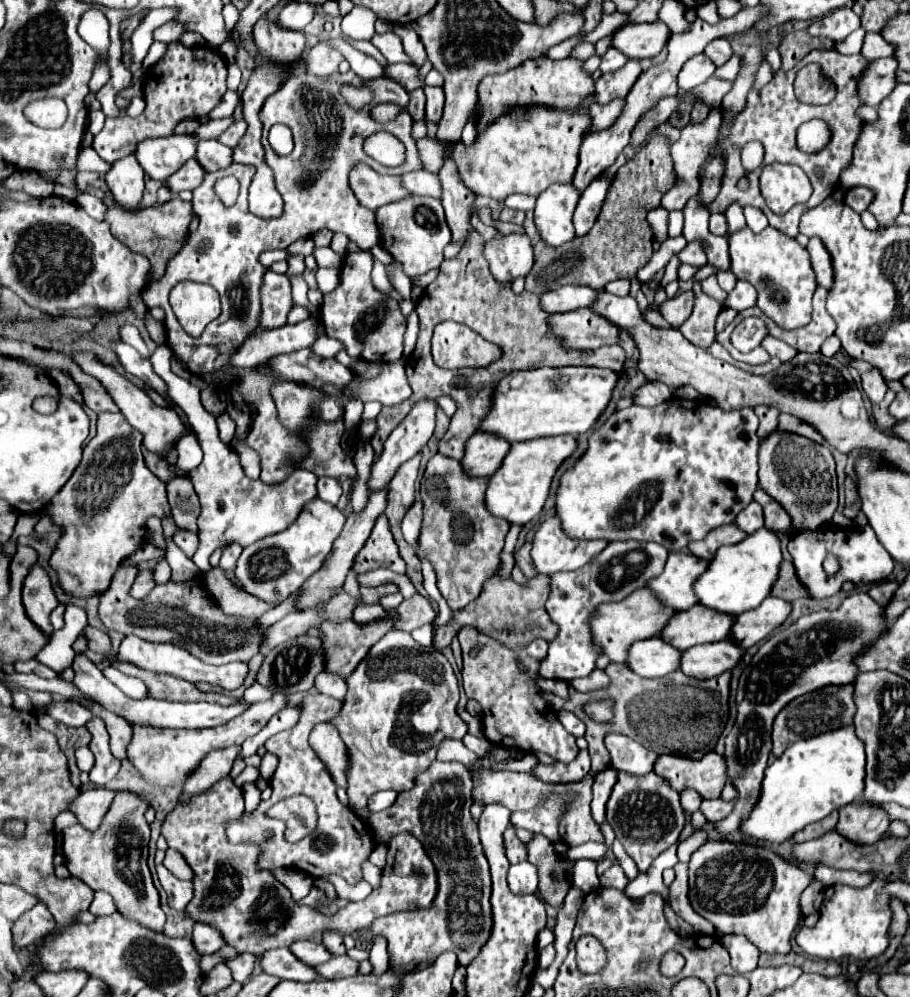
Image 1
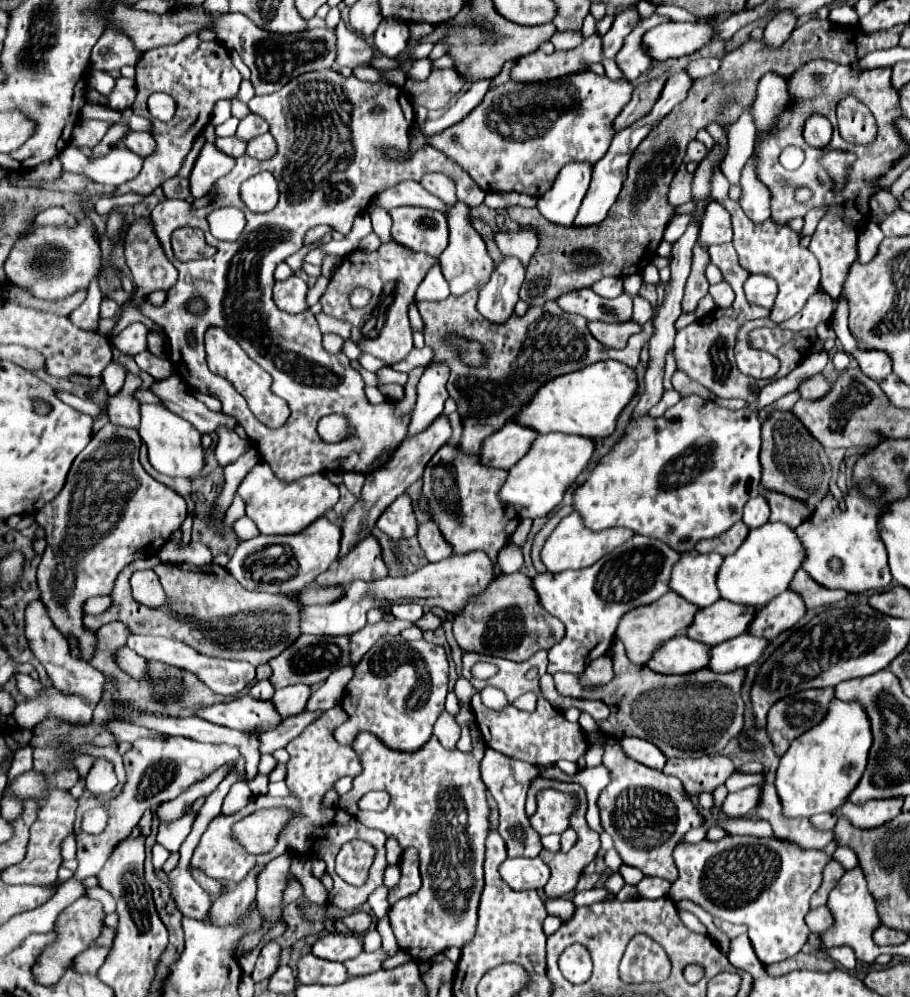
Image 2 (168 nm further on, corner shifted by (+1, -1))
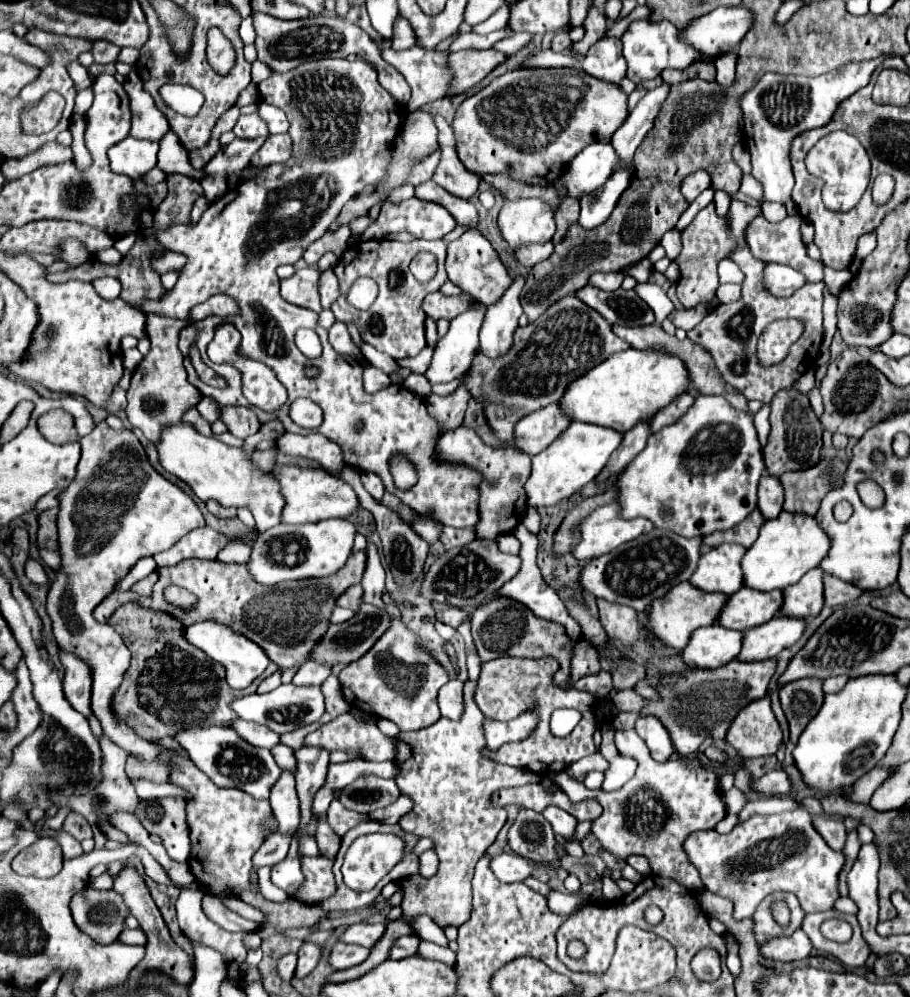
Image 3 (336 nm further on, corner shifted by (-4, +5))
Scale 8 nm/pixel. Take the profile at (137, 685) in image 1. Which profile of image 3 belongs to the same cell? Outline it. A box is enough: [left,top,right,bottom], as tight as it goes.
[60,653,92,717]

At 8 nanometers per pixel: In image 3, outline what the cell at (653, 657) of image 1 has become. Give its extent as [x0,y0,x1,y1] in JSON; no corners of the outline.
[682,625,742,669]

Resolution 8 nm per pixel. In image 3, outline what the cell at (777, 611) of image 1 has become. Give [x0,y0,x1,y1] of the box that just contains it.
[782,569,824,619]

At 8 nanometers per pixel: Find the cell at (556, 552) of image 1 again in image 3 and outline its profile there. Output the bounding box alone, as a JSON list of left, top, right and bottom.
[572,503,654,559]

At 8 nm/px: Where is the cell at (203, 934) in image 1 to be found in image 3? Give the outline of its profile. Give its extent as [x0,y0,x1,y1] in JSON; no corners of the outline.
[254,833,294,869]

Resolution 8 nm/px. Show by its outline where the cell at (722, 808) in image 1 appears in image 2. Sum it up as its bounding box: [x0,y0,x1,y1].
[721,785,757,817]

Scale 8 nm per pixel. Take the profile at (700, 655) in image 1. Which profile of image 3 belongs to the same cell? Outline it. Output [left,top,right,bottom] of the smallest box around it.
[740,615,806,661]

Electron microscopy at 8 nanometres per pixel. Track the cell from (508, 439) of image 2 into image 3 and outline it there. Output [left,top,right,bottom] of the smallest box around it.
[514,405,572,455]

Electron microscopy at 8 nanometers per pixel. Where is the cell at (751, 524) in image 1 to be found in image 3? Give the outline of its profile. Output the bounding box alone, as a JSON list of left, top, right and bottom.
[758,475,784,519]

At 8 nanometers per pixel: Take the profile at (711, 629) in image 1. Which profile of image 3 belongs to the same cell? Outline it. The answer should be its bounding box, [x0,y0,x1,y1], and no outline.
[718,587,782,629]

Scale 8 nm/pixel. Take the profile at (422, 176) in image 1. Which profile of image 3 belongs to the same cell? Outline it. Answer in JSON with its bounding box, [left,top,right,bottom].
[434,117,480,199]

